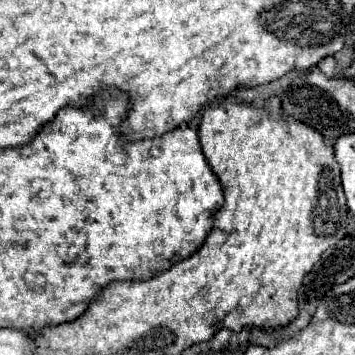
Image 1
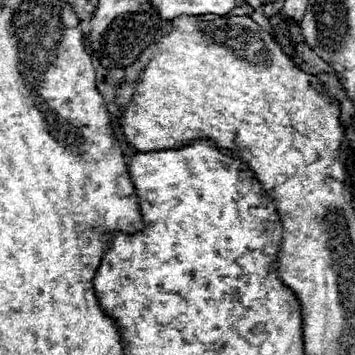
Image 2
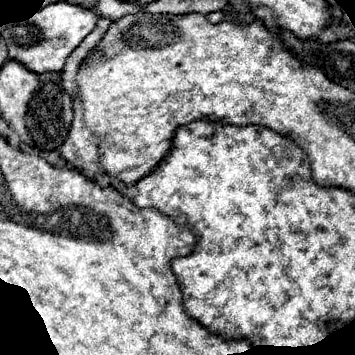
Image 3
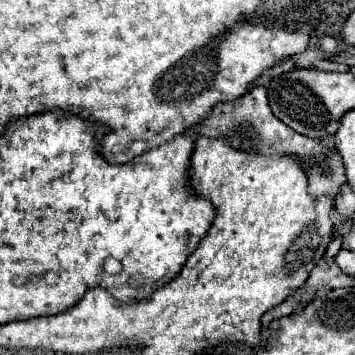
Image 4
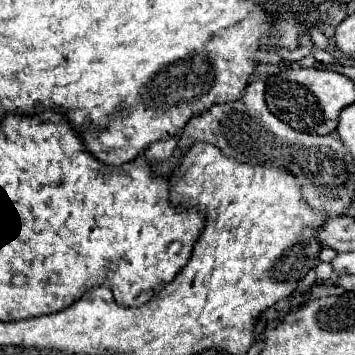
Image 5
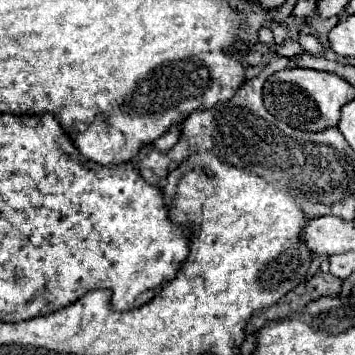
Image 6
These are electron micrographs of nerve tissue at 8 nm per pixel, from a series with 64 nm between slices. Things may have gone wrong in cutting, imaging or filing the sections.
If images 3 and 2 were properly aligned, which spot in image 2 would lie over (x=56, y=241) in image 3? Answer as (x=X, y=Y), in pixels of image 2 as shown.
(x=45, y=142)

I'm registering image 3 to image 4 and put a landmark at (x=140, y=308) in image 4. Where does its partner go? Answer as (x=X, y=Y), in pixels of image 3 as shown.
(x=306, y=134)

